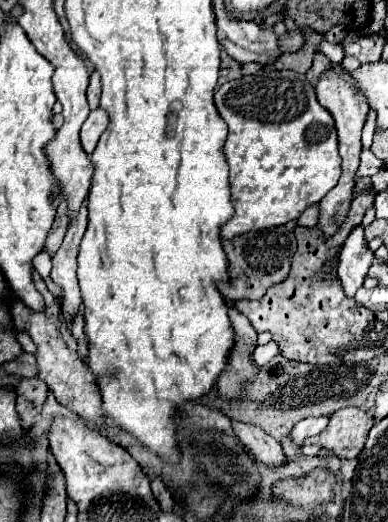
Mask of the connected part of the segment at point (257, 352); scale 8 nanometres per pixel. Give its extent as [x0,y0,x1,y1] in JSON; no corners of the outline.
[252,341,279,366]

